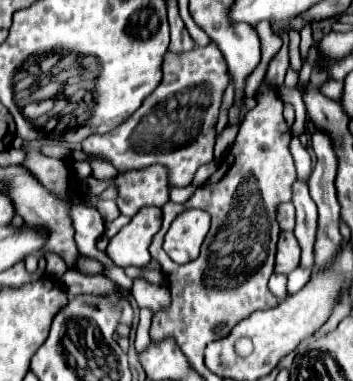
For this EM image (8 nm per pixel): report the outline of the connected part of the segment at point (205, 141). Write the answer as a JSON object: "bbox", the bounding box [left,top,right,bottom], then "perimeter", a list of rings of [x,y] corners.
{"bbox":[82,44,228,186],"perimeter":[[[210,44],[206,48],[196,46],[192,52],[184,52],[184,54],[166,52],[162,72],[164,76],[160,86],[142,102],[142,106],[124,124],[114,128],[114,132],[108,132],[102,136],[98,134],[88,136],[88,140],[82,142],[82,150],[88,156],[102,156],[118,172],[132,170],[132,168],[138,170],[152,164],[164,164],[170,170],[170,186],[188,186],[194,180],[196,170],[214,158],[216,122],[220,114],[222,94],[228,86],[226,62],[216,44]]]}

